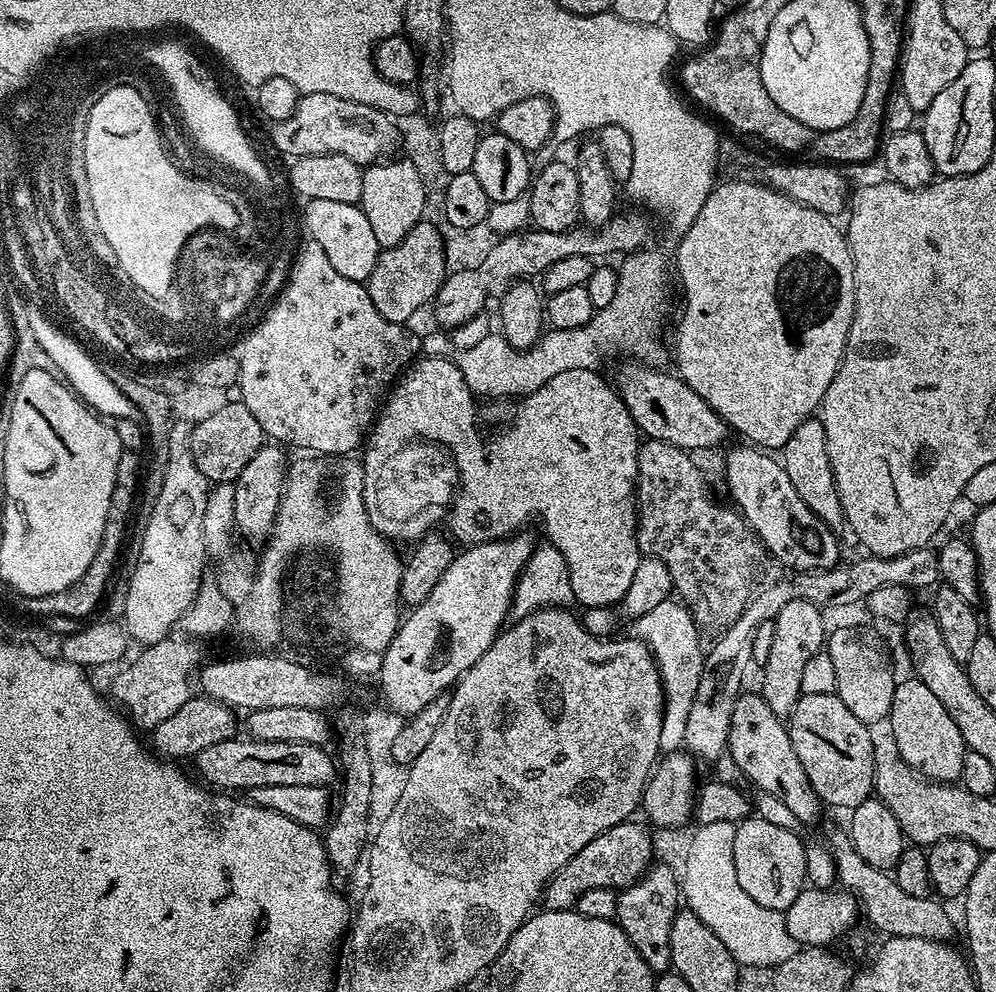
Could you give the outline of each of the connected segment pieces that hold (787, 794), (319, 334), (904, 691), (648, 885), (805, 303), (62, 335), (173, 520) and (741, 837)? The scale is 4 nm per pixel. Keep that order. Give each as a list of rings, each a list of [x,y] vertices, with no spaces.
[[[741,695],[733,707],[730,718],[727,755],[732,755],[736,768],[756,788],[761,788],[768,796],[773,796],[790,815],[804,824],[812,824],[820,816],[822,801],[810,786],[798,754],[790,742],[785,721],[776,716],[770,706],[766,706],[763,696]]]
[[[322,246],[301,253],[300,260],[287,269],[286,276],[288,281],[280,297],[269,306],[260,325],[240,344],[239,399],[258,418],[258,426],[262,426],[269,441],[284,446],[293,444],[305,448],[308,451],[305,453],[321,457],[344,458],[365,443],[386,393],[413,363],[418,340],[407,332],[405,325],[382,318],[370,302],[367,287],[359,280],[342,278],[330,266],[330,258],[326,258]]]
[[[909,678],[900,680],[894,690],[890,715],[892,740],[896,743],[899,759],[911,766],[912,771],[926,780],[936,780],[939,784],[959,781],[964,765],[964,739],[954,726],[954,718],[946,714],[946,706],[938,702],[938,697],[921,680]]]
[[[659,862],[653,863],[648,871],[630,887],[619,889],[616,898],[615,923],[619,924],[626,938],[630,938],[634,950],[642,954],[642,962],[646,962],[646,966],[650,966],[654,974],[671,969],[670,926],[681,904],[681,883],[675,880],[669,866]]]
[[[728,178],[723,182],[713,187],[702,210],[698,210],[698,218],[694,218],[690,227],[677,239],[680,241],[676,244],[676,260],[674,256],[674,280],[680,283],[684,301],[680,304],[680,317],[676,320],[672,344],[670,340],[670,356],[676,359],[675,371],[680,379],[694,390],[694,394],[706,400],[733,433],[741,432],[748,439],[745,441],[761,450],[780,450],[790,434],[794,434],[794,430],[798,430],[798,426],[802,426],[802,422],[809,419],[824,403],[826,390],[830,390],[830,382],[834,382],[834,374],[838,374],[840,364],[844,361],[856,305],[854,262],[847,235],[841,225],[840,228],[836,225],[837,221],[833,217],[824,216],[810,206],[802,206],[794,202],[794,198],[786,198],[786,194],[775,192],[765,184],[755,184],[753,180]]]
[[[30,306],[27,310],[27,316],[29,317],[30,330],[34,330],[40,346],[46,351],[52,364],[58,366],[60,376],[89,408],[104,418],[128,420],[136,423],[141,421],[138,408],[119,390],[118,386],[110,380],[109,376],[103,372],[97,359],[84,346],[79,344],[72,335],[52,322],[43,310]]]
[[[173,425],[169,431],[167,442],[168,455],[167,464],[163,466],[164,481],[158,487],[156,500],[151,501],[151,512],[149,520],[140,536],[138,543],[138,562],[133,572],[133,577],[129,579],[129,593],[126,594],[126,610],[122,623],[131,639],[140,643],[140,646],[157,644],[160,640],[170,635],[179,625],[180,619],[186,614],[191,603],[198,594],[199,584],[206,573],[204,560],[206,553],[204,550],[204,539],[202,538],[202,514],[206,514],[206,498],[210,491],[210,481],[198,470],[194,462],[190,446],[191,433],[187,425]]]
[[[756,814],[736,825],[734,834],[734,874],[743,890],[761,906],[770,910],[785,912],[798,898],[806,886],[804,875],[808,872],[808,856],[804,853],[804,844],[788,828],[775,824],[772,820],[763,820]]]

